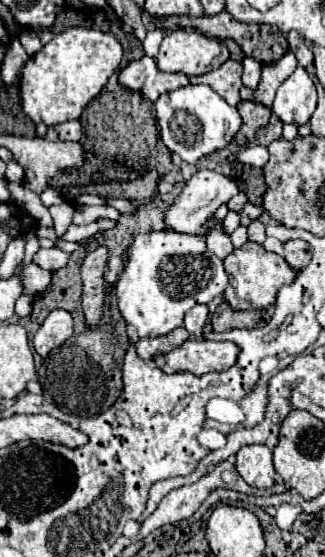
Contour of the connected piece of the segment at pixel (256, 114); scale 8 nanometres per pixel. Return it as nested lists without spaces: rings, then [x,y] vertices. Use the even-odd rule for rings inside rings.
[[[244,100],[236,108],[238,108],[240,116],[242,116],[242,128],[238,130],[238,136],[234,136],[234,140],[236,140],[236,144],[246,146],[254,138],[256,130],[260,130],[260,128],[264,128],[268,124],[272,112],[270,112],[270,108],[266,108],[262,104],[244,102]]]

